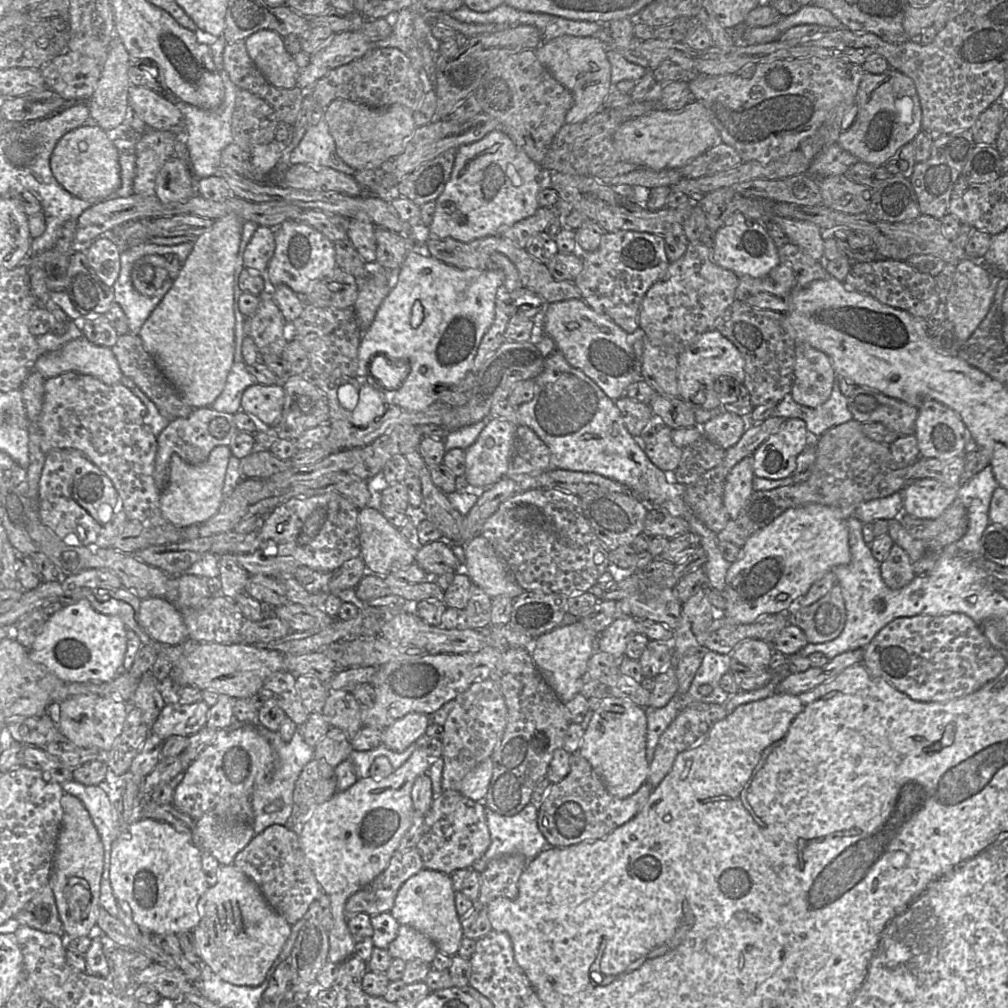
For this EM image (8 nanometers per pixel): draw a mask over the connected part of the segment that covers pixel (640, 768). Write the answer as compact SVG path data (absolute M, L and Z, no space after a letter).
M607 695L593 712L578 752L588 760L612 796L627 798L648 780L646 735L645 708L630 699Z

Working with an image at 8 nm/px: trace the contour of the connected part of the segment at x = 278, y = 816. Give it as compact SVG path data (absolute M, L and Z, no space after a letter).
M255 725L259 733L270 743L274 754L274 769L262 783L255 785L251 794L253 807L253 821L251 826L254 833L260 834L271 825L285 825L292 810L292 797L295 782L298 779L303 767L313 759L314 747L309 746L303 738L300 729L296 729L291 740L285 742L278 732L272 732L265 727Z

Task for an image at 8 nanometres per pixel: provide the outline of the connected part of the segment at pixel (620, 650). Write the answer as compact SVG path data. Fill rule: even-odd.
M624 615L599 634L599 650L620 660L625 657L629 638L636 633L637 620L631 615Z

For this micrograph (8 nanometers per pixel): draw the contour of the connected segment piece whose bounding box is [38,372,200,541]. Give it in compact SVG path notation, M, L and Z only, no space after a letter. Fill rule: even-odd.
M67 372L47 378L44 382L44 400L38 424L42 434L40 443L42 452L46 455L54 449L75 449L83 453L111 480L129 520L139 521L145 526L163 529L165 532L178 532L181 534L181 541L200 537L198 525L178 528L162 515L161 493L154 482L157 438L147 424L145 406L129 388L122 384L106 385L93 376L77 372Z

